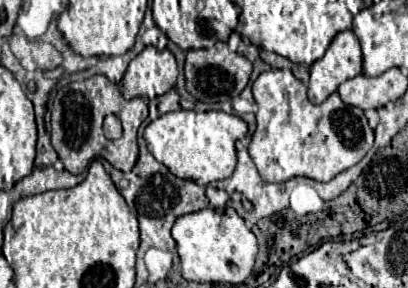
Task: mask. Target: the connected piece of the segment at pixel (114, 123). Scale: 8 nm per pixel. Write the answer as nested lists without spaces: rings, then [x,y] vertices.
[[[108,114],[103,121],[104,134],[108,139],[116,140],[122,136],[122,126],[119,119],[114,114]]]

